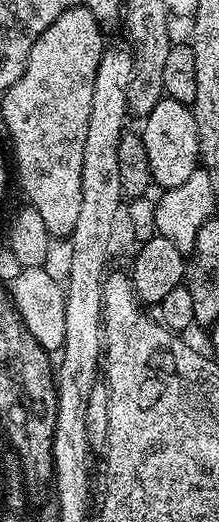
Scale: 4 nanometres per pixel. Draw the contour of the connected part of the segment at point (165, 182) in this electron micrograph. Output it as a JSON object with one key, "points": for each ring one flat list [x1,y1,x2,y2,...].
{"points":[[164,96,162,101,149,111,142,122,141,136,145,143,145,151,149,155,149,171,151,180,160,190,172,189,185,183,193,171,200,168,199,148,197,147,197,123,193,123,191,106,182,105]]}

